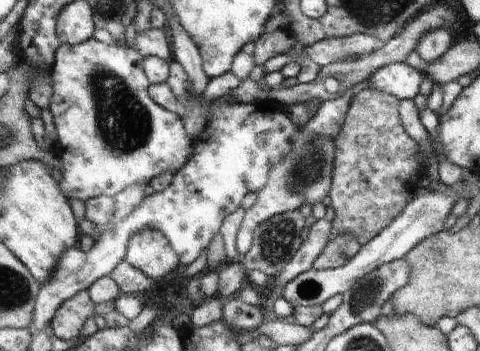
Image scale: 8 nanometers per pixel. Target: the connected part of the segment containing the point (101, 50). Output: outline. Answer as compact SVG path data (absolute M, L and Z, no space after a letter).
M92 38L83 44L68 45L63 44L56 55L56 63L52 71L54 77L54 102L50 110L54 115L54 122L59 132L58 153L63 162L63 179L60 183L63 194L70 199L78 199L86 204L98 196L119 196L125 189L136 185L137 183L150 184L155 177L163 173L178 174L193 155L193 137L186 131L185 124L179 114L175 114L165 107L158 105L150 95L152 82L149 80L144 69L145 57L141 52L130 46L109 44Z

